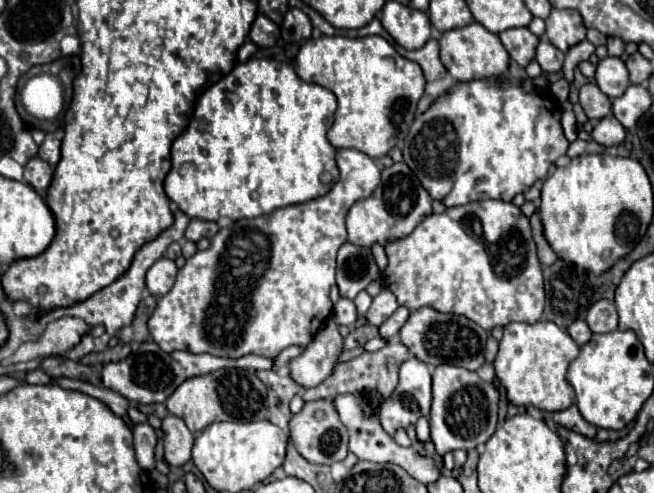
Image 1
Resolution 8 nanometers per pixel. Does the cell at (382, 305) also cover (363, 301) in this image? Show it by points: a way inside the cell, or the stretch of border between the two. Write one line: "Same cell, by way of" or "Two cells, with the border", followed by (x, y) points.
Two cells, with the border (367, 325), (367, 321), (364, 319), (364, 317), (367, 313), (367, 310), (369, 309), (369, 306), (371, 306), (372, 304), (372, 297)

